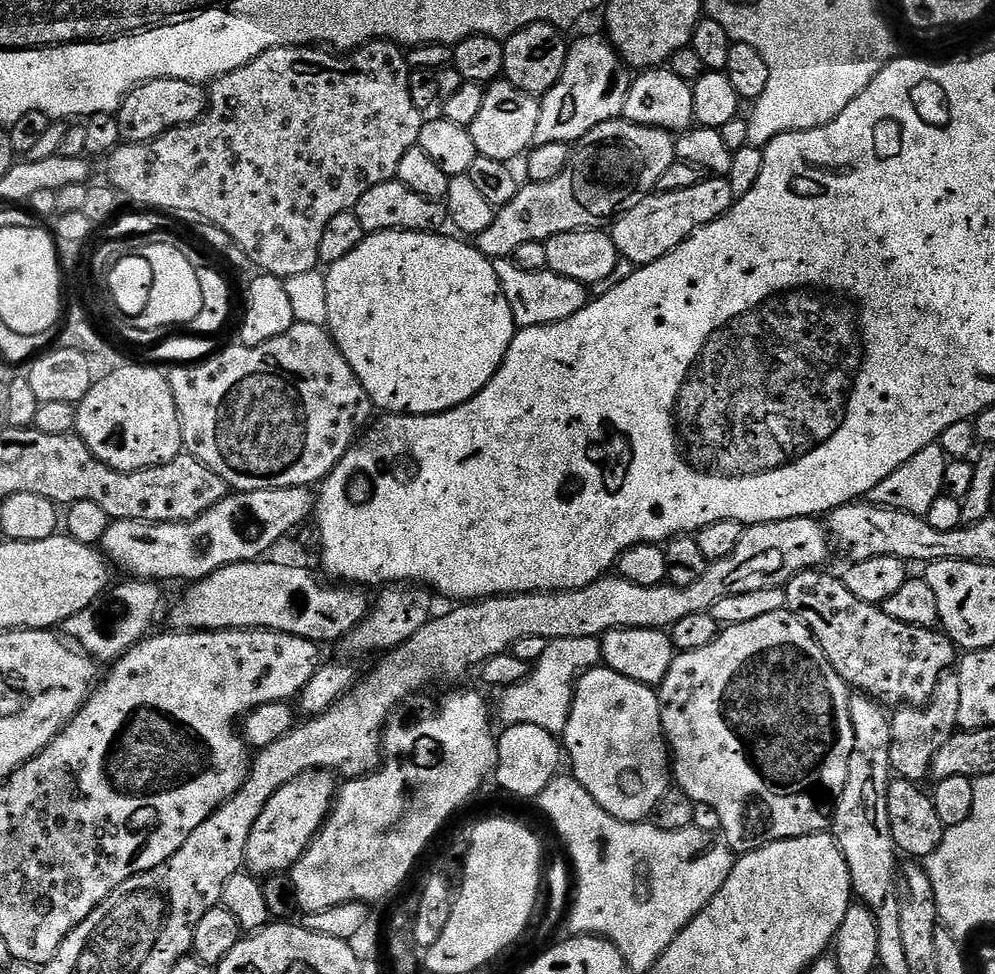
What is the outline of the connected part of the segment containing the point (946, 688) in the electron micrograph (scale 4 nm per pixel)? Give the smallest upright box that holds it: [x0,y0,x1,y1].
[888,670,961,782]

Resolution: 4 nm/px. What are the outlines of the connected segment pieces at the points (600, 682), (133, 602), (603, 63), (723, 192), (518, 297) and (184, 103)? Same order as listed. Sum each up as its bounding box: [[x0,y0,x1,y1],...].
[[562,666,670,824],[62,578,170,662],[533,35,633,146],[610,178,734,266],[492,258,590,329],[115,78,208,144]]

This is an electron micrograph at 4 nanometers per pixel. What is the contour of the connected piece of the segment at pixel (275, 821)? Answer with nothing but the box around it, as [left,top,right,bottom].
[244,770,337,878]

